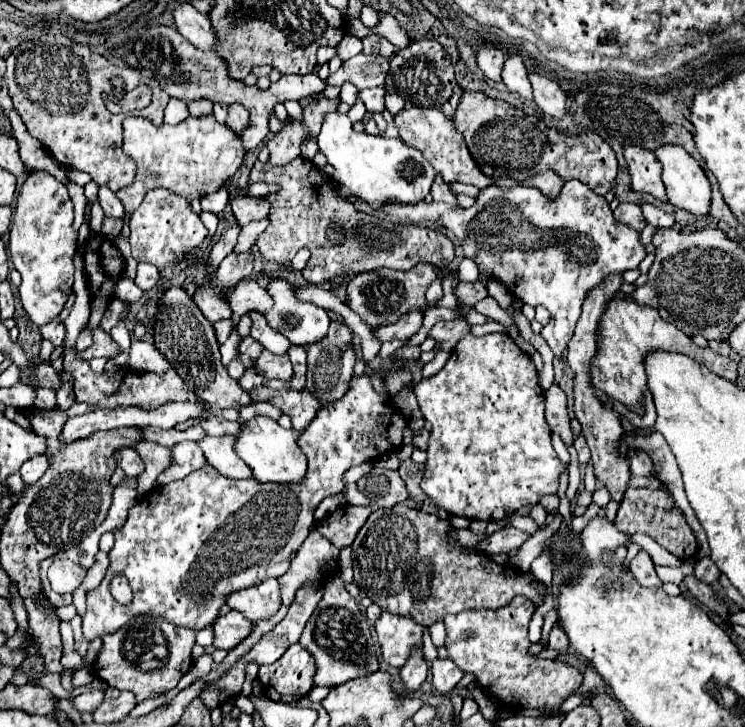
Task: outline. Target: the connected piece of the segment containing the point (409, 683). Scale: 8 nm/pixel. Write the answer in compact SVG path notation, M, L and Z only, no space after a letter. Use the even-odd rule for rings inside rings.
M415 647L415 651L411 651L411 659L407 659L407 663L403 665L403 669L399 671L401 673L401 681L403 681L403 687L405 687L405 695L409 693L415 693L421 683L425 681L427 677L427 663L423 659L423 653L421 653L421 647Z

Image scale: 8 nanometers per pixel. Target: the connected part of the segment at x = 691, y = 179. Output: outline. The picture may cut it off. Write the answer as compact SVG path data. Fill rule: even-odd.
M681 145L657 147L655 157L663 167L661 179L669 201L695 215L709 215L711 185L699 163Z

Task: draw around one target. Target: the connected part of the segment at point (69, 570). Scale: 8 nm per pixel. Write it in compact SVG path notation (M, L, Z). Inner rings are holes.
M57 559L51 563L47 575L53 591L75 591L85 579L87 569L71 563L69 559Z

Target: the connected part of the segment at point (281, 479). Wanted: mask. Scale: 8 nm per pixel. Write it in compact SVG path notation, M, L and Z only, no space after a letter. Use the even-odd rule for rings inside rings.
M255 417L241 423L241 431L235 435L235 453L251 467L253 477L263 483L299 483L307 471L307 459L297 445L295 433L283 429L269 417Z

